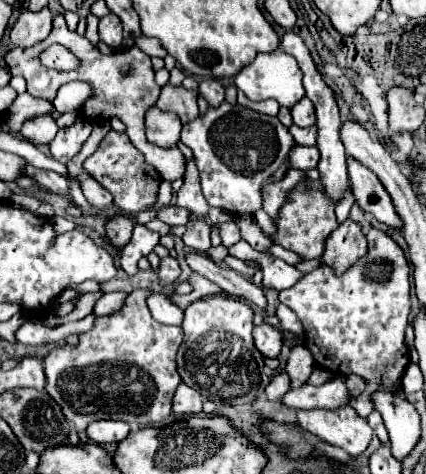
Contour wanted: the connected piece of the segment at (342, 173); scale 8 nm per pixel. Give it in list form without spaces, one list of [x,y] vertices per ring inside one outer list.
[[[287,31],[281,39],[281,47],[285,53],[293,55],[299,63],[299,69],[303,71],[303,87],[307,91],[307,97],[313,101],[315,105],[315,113],[317,113],[317,127],[319,127],[319,135],[317,135],[317,149],[321,151],[321,161],[317,165],[317,171],[321,173],[321,189],[323,193],[333,201],[341,201],[341,197],[345,195],[345,189],[349,189],[349,177],[347,177],[347,165],[345,165],[345,149],[341,145],[341,139],[339,139],[339,127],[341,127],[341,121],[339,121],[339,107],[337,107],[337,101],[335,101],[335,93],[333,89],[323,81],[323,75],[317,71],[315,67],[315,61],[307,49],[307,45],[303,43],[303,39],[299,35],[295,35],[293,31]]]

